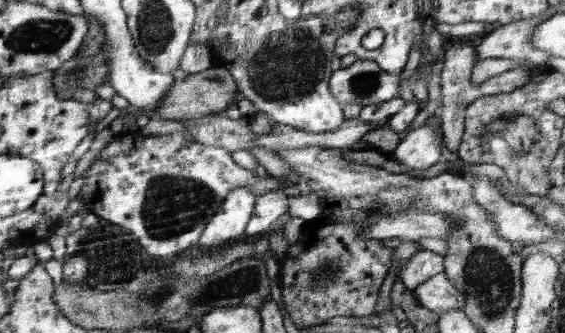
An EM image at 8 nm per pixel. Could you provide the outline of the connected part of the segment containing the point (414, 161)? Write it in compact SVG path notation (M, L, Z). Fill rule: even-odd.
M427 123L409 132L388 157L411 171L427 170L442 158L440 137Z

